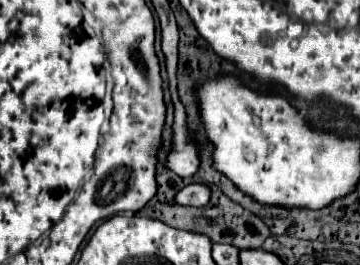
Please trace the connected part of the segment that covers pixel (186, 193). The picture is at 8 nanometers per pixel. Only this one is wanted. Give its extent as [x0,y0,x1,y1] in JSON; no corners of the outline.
[177,184,211,206]

